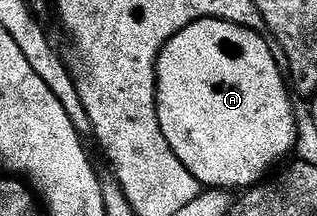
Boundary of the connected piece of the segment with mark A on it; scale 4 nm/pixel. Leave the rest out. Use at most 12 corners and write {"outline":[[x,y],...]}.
{"outline":[[205,18],[158,57],[199,187],[259,185],[298,120],[271,43]]}

